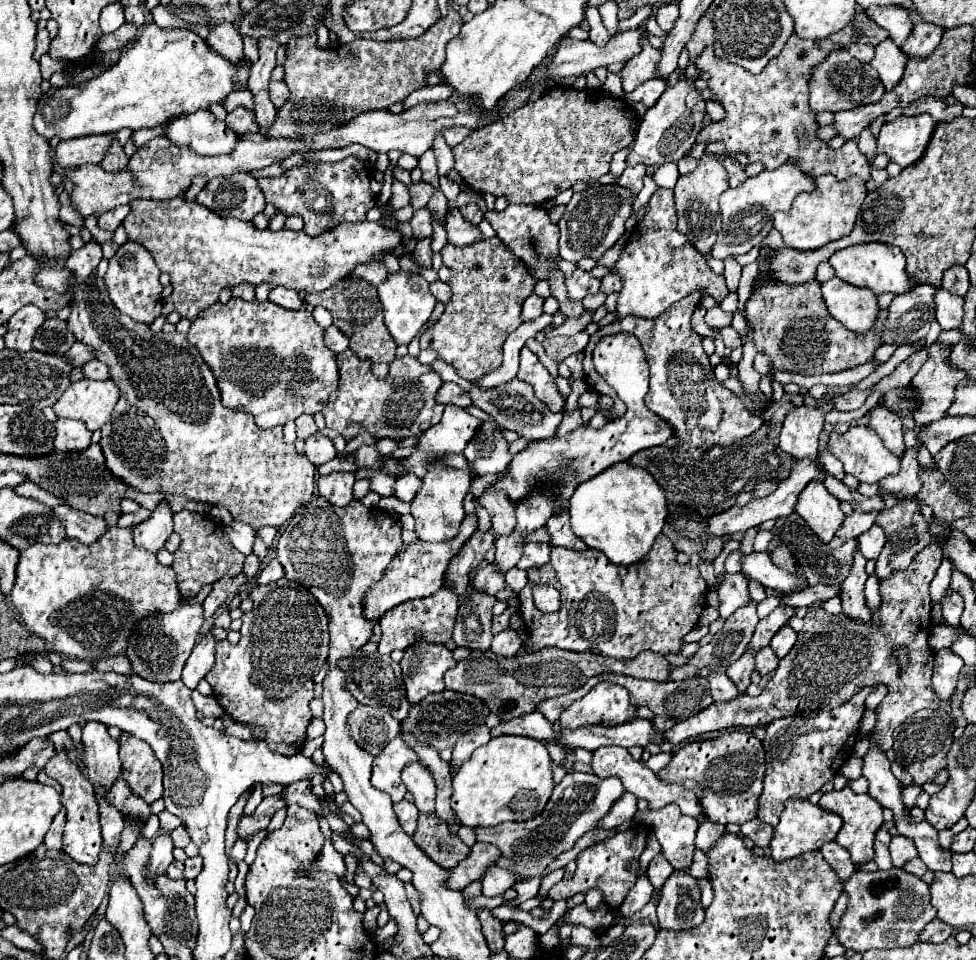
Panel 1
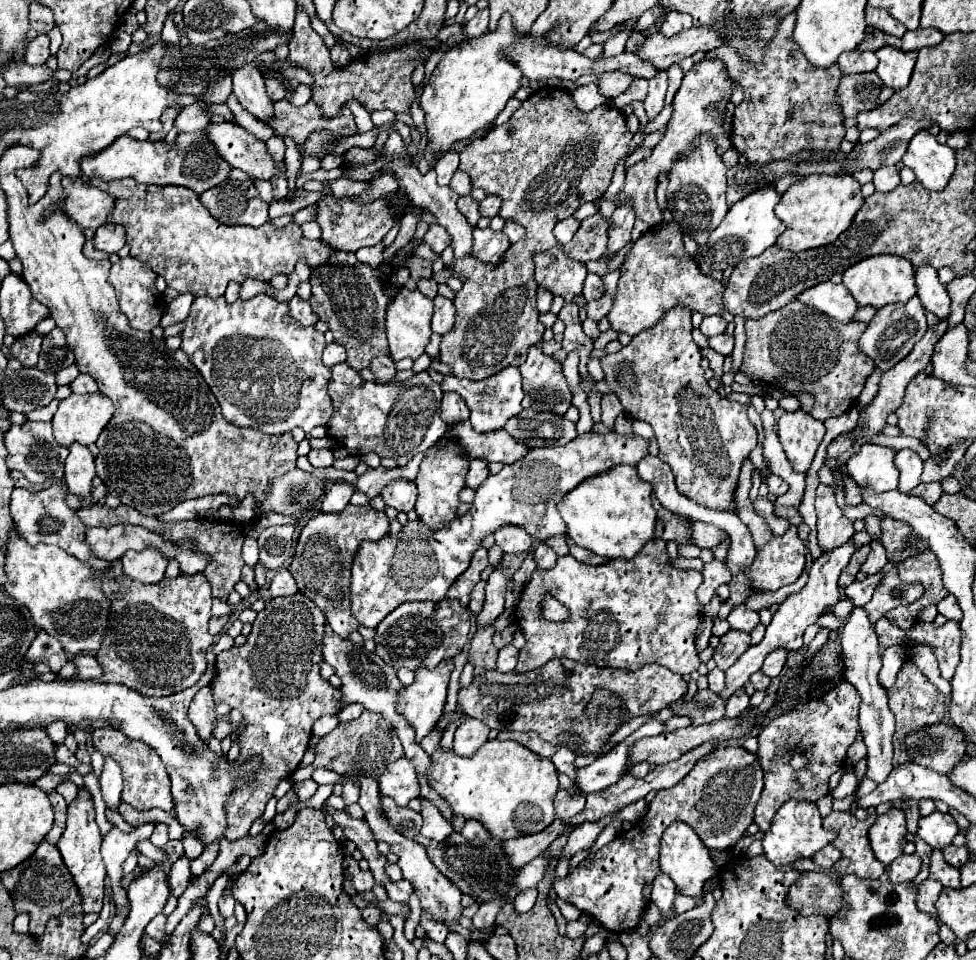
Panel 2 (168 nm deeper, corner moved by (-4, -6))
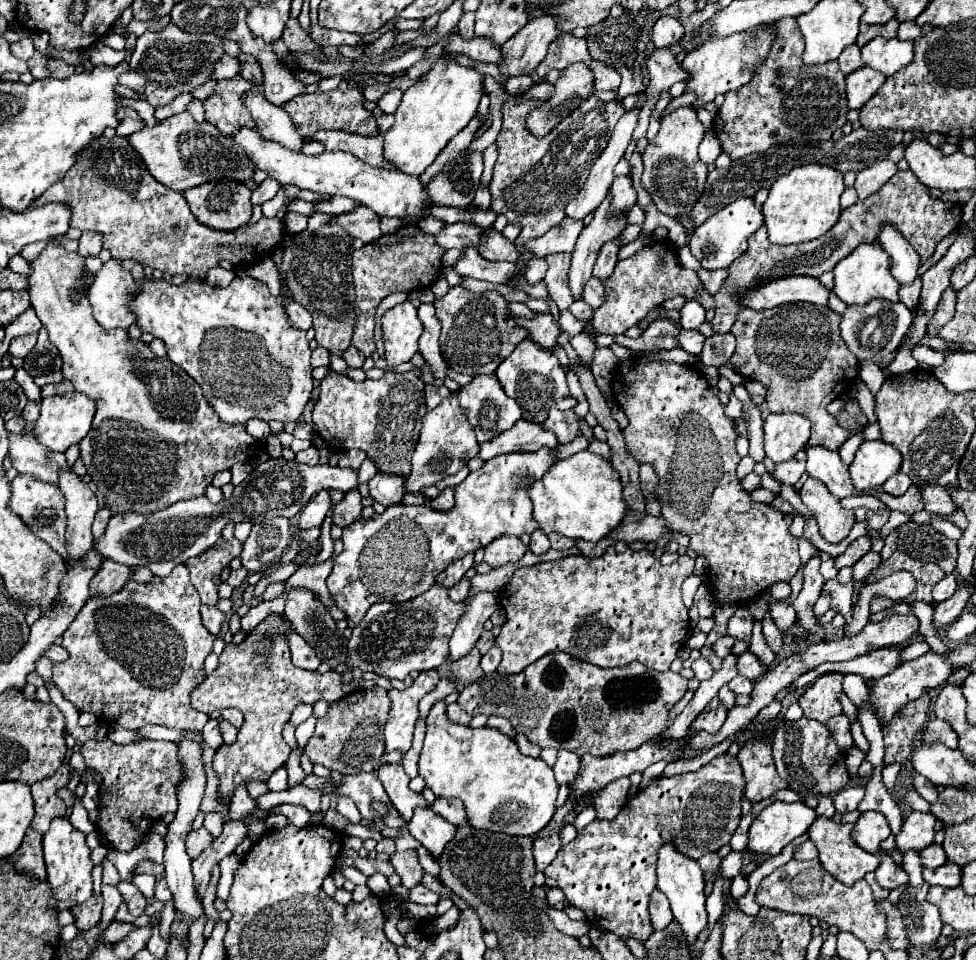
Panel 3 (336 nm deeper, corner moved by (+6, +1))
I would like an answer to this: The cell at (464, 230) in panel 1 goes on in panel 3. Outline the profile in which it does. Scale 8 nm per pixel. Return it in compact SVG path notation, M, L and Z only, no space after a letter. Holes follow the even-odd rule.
M487 230L485 232L485 242L481 242L481 250L479 254L485 260L509 260L509 262L517 262L519 260L519 250L515 248L513 242L509 242L507 238L503 238L503 234L499 234L497 230Z

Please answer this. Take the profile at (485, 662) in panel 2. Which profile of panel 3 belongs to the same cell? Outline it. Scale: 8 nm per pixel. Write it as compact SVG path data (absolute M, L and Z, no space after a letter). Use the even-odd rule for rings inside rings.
M473 648L465 658L457 660L455 664L451 664L451 670L453 670L455 678L457 678L463 686L469 686L469 684L473 684L475 680L479 680L479 678L485 676L483 670L481 670L481 666L479 666L479 660L481 660L481 654L479 654L477 648Z

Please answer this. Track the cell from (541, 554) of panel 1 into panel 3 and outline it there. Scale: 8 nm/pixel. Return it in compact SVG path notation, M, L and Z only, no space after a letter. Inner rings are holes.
M535 530L535 532L531 534L529 550L531 550L533 554L545 554L549 548L551 548L551 546L549 546L549 538L547 538L541 530Z

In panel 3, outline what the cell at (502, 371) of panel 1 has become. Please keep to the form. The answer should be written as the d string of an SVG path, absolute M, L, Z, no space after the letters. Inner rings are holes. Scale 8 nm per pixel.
M475 376L475 380L463 388L459 388L459 402L467 412L467 418L477 434L477 442L489 442L501 432L513 428L513 424L521 418L521 408L517 402L513 402L503 390L501 384L497 382L495 376Z

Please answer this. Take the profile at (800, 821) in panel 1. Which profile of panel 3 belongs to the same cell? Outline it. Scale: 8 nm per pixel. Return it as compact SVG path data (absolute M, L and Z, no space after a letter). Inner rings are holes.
M801 800L791 804L773 802L753 820L747 848L757 854L777 856L789 842L805 834L815 818L815 810Z

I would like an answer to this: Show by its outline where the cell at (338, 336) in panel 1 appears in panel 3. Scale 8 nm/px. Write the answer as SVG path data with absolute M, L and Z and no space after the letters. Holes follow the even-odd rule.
M317 348L317 350L313 350L313 354L311 354L311 366L313 368L317 368L317 366L329 366L329 352L325 350L325 348Z

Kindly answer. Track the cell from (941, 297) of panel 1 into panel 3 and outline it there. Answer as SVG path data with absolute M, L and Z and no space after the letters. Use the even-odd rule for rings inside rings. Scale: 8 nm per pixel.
M885 224L879 230L877 242L891 256L891 274L897 278L897 282L911 284L919 274L919 258L901 232L893 224Z

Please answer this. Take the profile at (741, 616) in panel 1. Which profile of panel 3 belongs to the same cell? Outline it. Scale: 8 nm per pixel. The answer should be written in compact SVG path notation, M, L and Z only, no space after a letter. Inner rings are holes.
M723 636L723 638L719 638L719 640L715 642L715 646L713 646L713 652L715 652L719 658L725 658L725 656L729 656L729 652L731 652L731 646L733 646L733 638L729 638L729 636Z

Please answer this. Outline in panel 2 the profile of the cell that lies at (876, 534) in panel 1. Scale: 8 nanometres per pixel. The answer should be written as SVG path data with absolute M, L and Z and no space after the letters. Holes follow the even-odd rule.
M871 541L871 553L867 561L861 565L861 571L867 575L873 575L873 573L879 573L885 567L885 563L887 563L887 553L881 541Z

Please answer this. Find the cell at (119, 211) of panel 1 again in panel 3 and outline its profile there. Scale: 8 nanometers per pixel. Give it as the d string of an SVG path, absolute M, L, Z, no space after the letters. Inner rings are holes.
M83 232L83 236L79 238L77 254L87 258L87 256L99 256L99 252L101 252L101 234L97 234L97 232Z

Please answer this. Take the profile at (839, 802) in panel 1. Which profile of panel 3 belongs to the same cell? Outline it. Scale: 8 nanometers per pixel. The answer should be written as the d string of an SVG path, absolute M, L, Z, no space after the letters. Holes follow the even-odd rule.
M817 818L807 832L809 840L813 840L819 850L819 862L823 864L823 868L845 886L853 886L867 872L875 872L879 866L879 856L865 852L861 846L857 846L851 838L851 830L853 830L853 824L841 824L841 822L835 824L831 818Z

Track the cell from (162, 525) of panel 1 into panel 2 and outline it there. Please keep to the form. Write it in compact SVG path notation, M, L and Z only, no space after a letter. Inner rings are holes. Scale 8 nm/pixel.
M145 549L145 551L127 551L123 557L123 573L141 581L141 583L157 583L165 575L167 557L159 549Z

